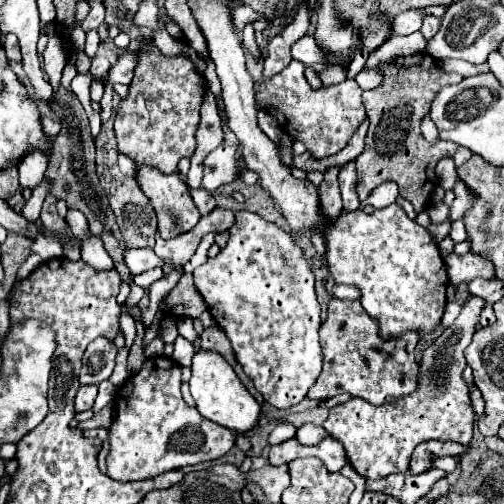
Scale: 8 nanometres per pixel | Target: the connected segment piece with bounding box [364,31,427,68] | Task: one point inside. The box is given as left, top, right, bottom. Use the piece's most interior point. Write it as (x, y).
(414, 43)

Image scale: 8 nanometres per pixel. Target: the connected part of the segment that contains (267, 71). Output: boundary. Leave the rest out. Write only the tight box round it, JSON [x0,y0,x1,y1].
[263,3,309,79]

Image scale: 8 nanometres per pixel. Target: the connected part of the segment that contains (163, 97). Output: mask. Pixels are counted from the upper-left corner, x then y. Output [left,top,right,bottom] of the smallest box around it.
[113,39,205,175]

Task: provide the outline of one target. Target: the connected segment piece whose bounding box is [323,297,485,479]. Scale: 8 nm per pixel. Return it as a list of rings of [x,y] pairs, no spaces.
[[[471,297],[455,323],[423,351],[417,391],[383,405],[371,405],[365,399],[353,397],[351,401],[329,409],[329,417],[323,427],[331,437],[345,445],[351,467],[359,475],[365,479],[383,479],[389,473],[407,473],[413,449],[427,439],[455,441],[463,445],[471,441],[475,413],[463,379],[463,369],[467,367],[463,351],[473,337],[483,305],[485,301],[481,297]]]

